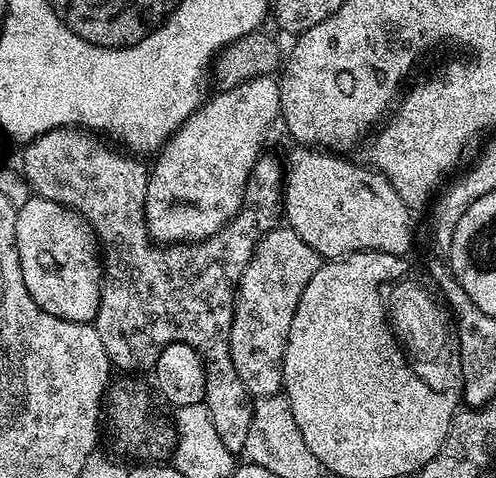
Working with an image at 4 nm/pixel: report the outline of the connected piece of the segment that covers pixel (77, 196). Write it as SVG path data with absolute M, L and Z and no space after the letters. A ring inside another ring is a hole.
M59 128L39 135L24 146L26 149L23 153L21 172L30 190L38 198L57 201L67 208L73 208L91 224L91 230L95 232L101 248L103 288L93 325L97 329L97 337L101 337L101 345L105 345L105 353L111 359L112 368L119 370L120 367L123 370L120 372L123 373L150 372L157 357L161 357L161 353L169 345L184 343L197 349L205 365L207 392L203 402L207 404L209 417L213 417L213 429L217 429L217 437L224 443L225 449L232 453L242 453L249 434L249 424L253 421L255 405L253 396L249 389L245 389L237 369L233 369L233 357L229 353L229 333L233 325L239 278L243 276L245 265L249 265L261 237L280 226L284 218L284 164L281 159L279 163L278 157L270 153L260 155L247 182L243 207L231 218L230 223L224 225L217 233L200 243L156 245L147 232L145 221L148 164L143 164L146 162L122 150L110 151L106 142L94 143L86 137L91 138L80 128Z

